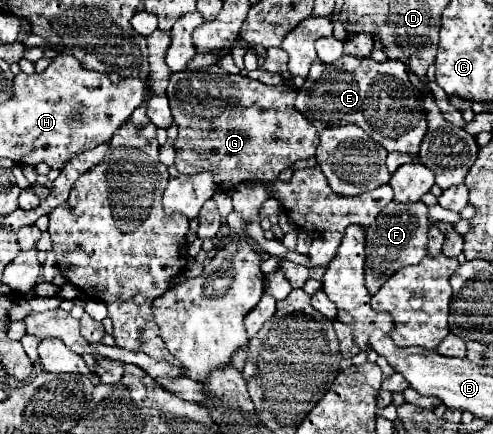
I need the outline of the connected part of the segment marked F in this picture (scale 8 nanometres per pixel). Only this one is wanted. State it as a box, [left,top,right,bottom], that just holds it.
[365,202,429,294]

